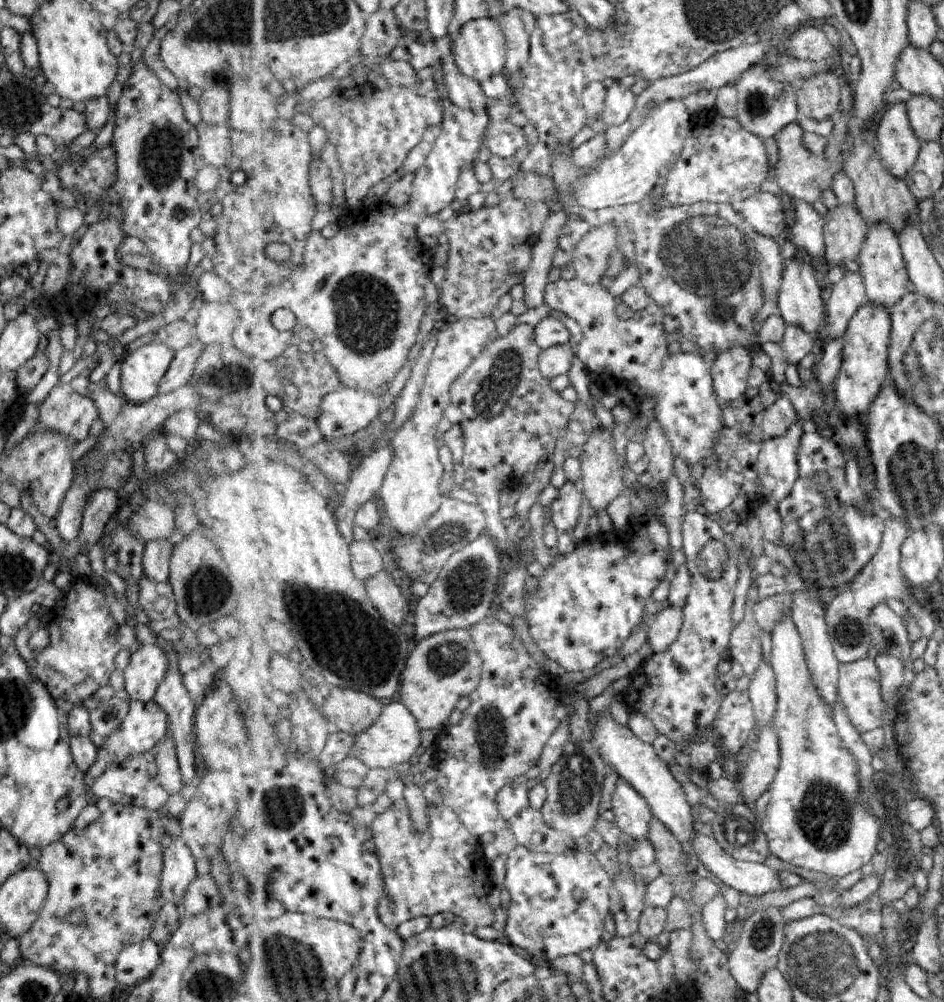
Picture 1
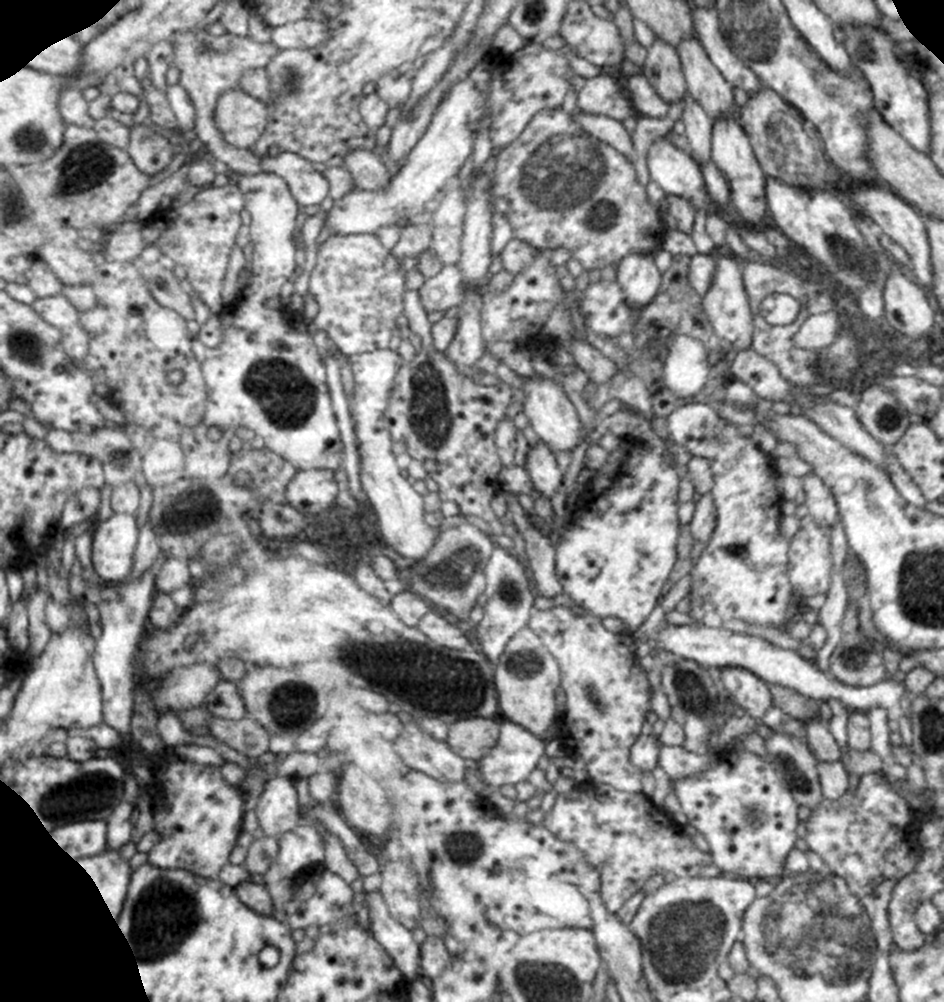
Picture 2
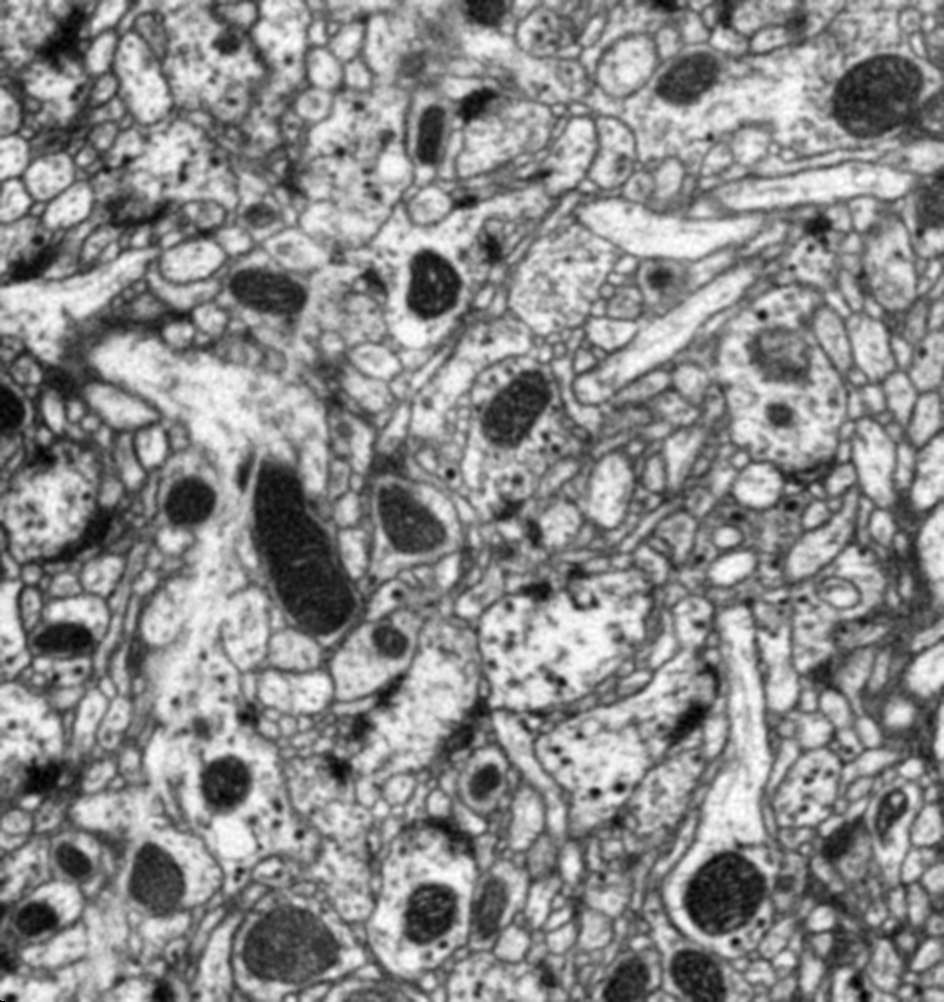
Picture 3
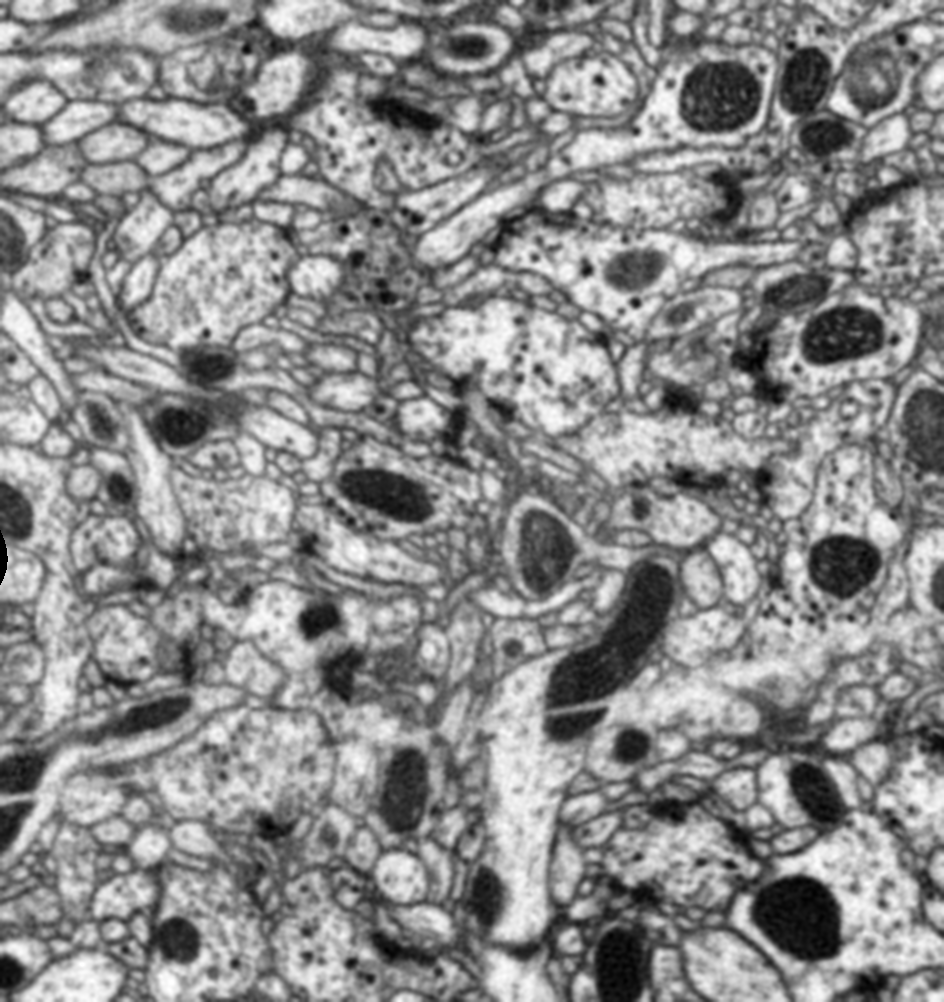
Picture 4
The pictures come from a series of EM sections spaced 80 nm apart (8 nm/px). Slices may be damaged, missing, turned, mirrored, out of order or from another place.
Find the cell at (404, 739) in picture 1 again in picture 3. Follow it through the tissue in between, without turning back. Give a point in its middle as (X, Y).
(296, 696)

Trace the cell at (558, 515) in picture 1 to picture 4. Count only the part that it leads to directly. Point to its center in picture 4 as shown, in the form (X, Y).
(421, 419)

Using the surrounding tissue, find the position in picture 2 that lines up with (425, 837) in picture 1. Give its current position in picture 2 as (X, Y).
(597, 819)

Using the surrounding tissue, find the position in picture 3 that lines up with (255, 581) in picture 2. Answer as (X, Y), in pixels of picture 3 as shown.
(268, 381)

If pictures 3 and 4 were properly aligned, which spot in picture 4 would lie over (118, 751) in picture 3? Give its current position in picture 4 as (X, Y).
(877, 681)

